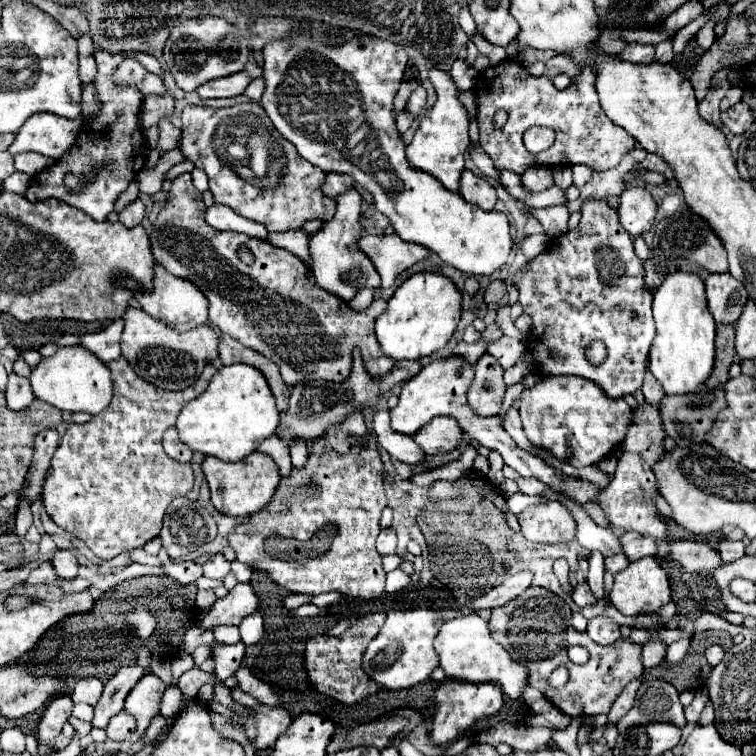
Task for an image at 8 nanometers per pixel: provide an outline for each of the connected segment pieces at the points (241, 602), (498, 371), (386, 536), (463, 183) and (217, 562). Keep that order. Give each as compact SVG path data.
M238 583L226 597L216 599L210 611L200 613L198 627L214 629L218 625L240 625L240 621L258 609L258 595L250 583Z
M484 353L474 365L474 371L476 371L476 377L470 385L468 405L478 417L496 415L500 411L500 405L506 393L506 383L502 379L504 369L492 355Z
M392 527L388 529L382 529L378 539L376 539L376 551L380 555L390 555L390 553L396 553L396 533Z
M464 171L462 179L460 179L460 195L472 203L482 207L484 211L492 211L498 197L496 197L496 189L482 177L474 175L472 171Z
M222 553L214 555L204 563L204 575L210 579L224 579L228 573L230 573L230 561L226 561Z

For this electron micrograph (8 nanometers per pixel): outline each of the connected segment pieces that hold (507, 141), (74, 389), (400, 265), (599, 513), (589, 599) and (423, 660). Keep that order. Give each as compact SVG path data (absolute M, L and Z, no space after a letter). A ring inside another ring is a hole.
M506 59L504 63L488 67L484 73L478 75L474 95L478 103L480 145L492 157L498 173L502 171L524 173L532 165L570 167L576 163L584 163L596 171L606 171L616 167L624 153L628 153L636 143L602 111L594 89L594 73L580 73L568 89L560 91L552 85L552 81L546 75L534 77L516 61ZM496 109L508 111L508 121L502 129L492 127L492 115L496 113ZM534 125L550 127L556 133L554 145L542 151L542 159L540 155L530 153L522 141L524 131Z
M76 345L76 347L60 347L52 357L42 359L40 365L32 369L30 375L32 391L38 399L58 407L60 411L84 411L90 415L100 413L110 405L114 395L114 381L110 375L110 369L88 349Z
M364 235L360 239L360 249L372 259L376 271L382 277L382 287L390 287L394 279L414 263L426 259L430 255L430 249L406 243L400 237L392 235Z
M586 503L584 508L587 510L593 521L600 527L607 528L610 526L608 520L605 517L604 512L600 506L596 503Z
M584 583L584 585L578 585L576 589L572 589L572 601L578 605L578 607L590 607L590 605L596 605L598 599L594 597L592 589Z
M410 609L410 611L390 611L384 627L368 645L362 657L362 669L376 681L382 689L400 691L422 683L438 667L438 655L432 641L442 625L440 613L432 609Z

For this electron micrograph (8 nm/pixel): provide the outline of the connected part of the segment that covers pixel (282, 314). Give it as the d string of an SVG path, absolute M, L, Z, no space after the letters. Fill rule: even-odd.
M190 173L178 175L176 179L172 179L168 201L156 217L150 243L154 245L152 255L158 265L162 265L174 277L188 279L206 295L206 299L210 301L210 321L222 333L238 339L242 345L272 359L280 367L282 379L288 387L294 387L296 383L310 381L310 379L344 381L350 373L356 351L362 357L368 373L378 377L390 371L394 361L390 361L378 349L378 341L374 337L374 321L386 309L384 299L374 299L366 311L360 313L352 311L344 299L340 297L336 299L336 295L320 289L314 281L314 275L310 273L310 267L308 265L304 267L304 263L292 253L286 253L286 249L274 247L264 239L256 239L244 233L214 229L204 221L204 215L206 215L206 205L202 201L202 193L192 185ZM240 245L246 245L254 253L256 265L246 267L238 261L236 249Z

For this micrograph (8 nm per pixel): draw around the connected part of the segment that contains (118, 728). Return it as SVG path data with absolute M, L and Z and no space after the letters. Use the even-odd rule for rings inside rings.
M126 711L118 713L118 717L114 717L106 727L106 735L112 741L126 741L132 737L134 731L136 731L136 723Z

